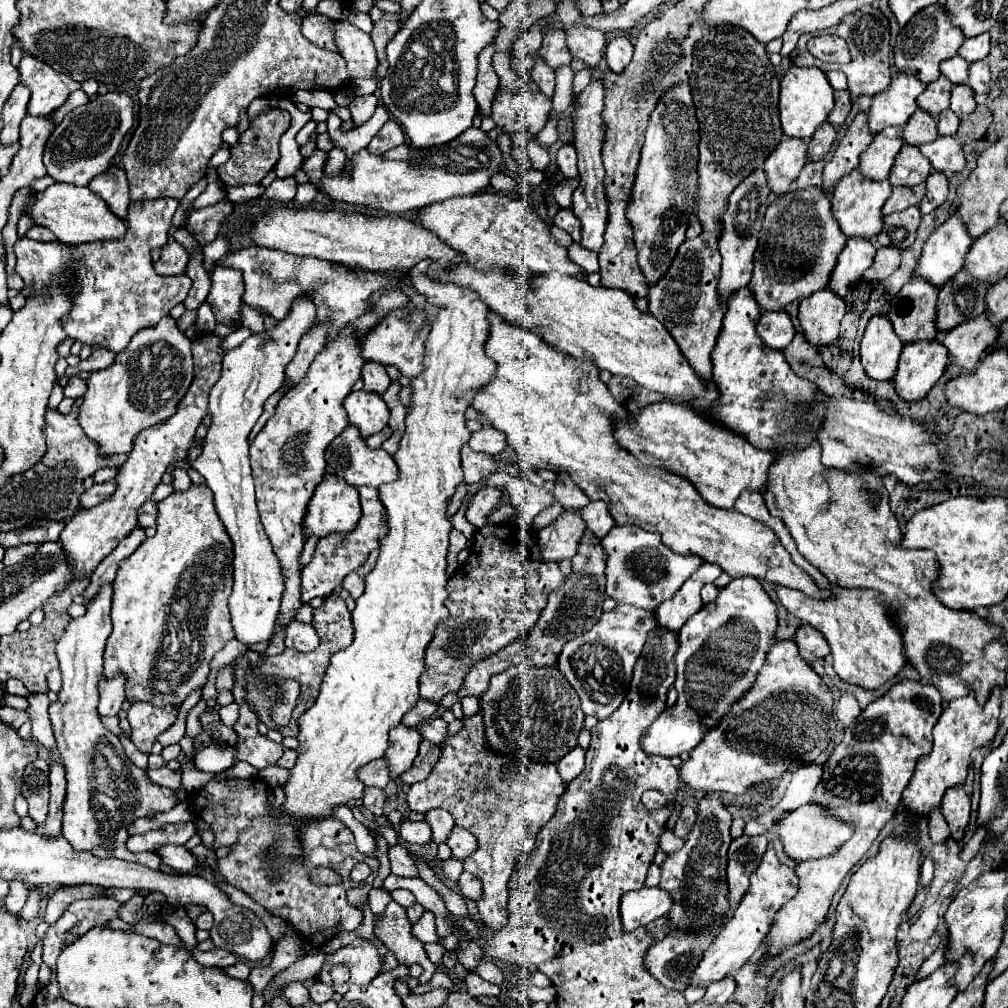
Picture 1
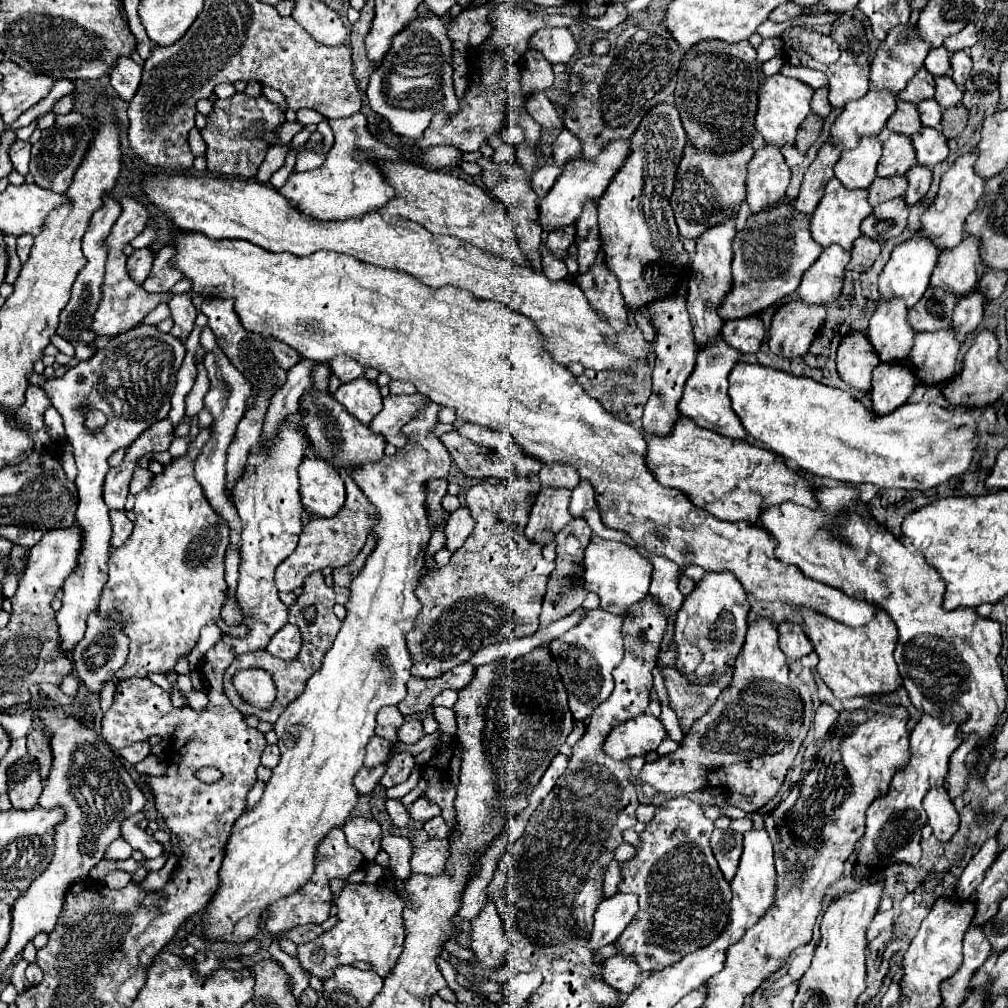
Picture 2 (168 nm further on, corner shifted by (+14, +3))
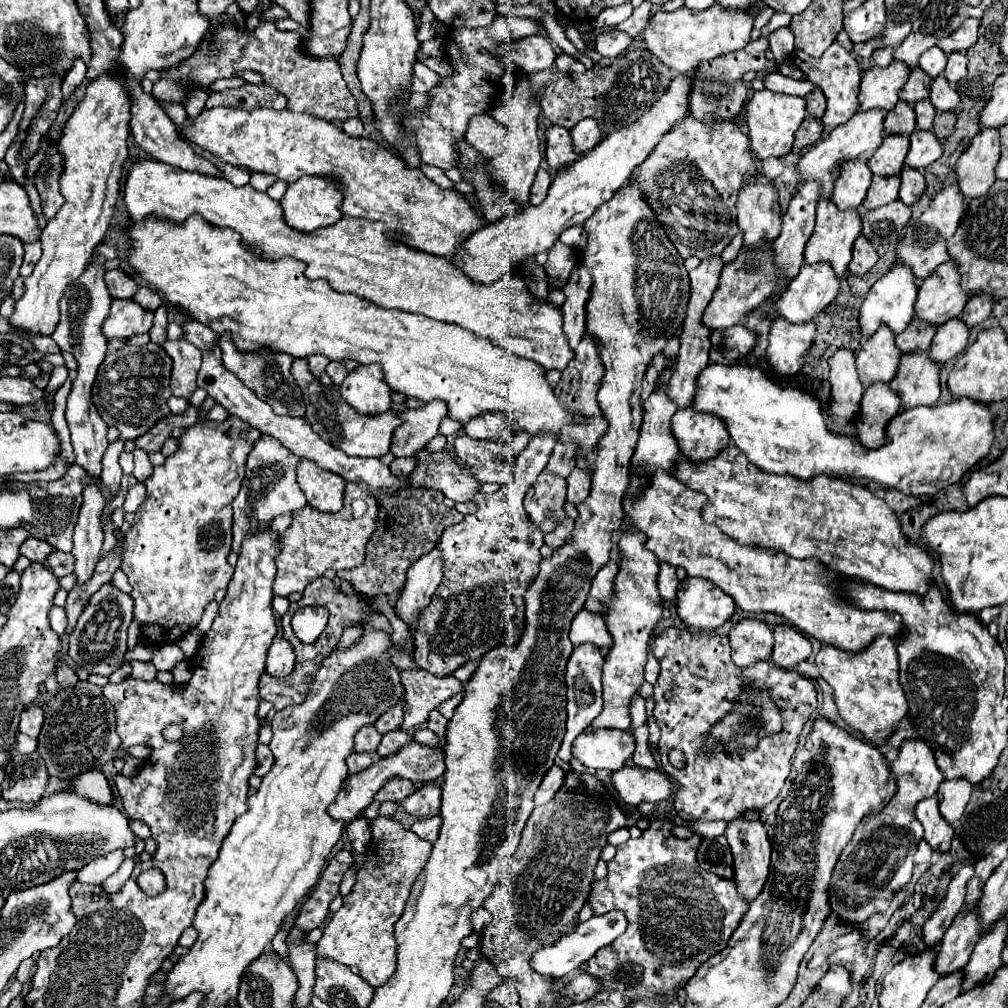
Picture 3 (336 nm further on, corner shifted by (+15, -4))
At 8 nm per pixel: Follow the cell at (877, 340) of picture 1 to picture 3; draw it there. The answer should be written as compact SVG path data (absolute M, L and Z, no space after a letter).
M838 349L828 359L828 365L832 383L830 413L836 417L836 421L854 419L864 393L856 371L856 353L852 349Z

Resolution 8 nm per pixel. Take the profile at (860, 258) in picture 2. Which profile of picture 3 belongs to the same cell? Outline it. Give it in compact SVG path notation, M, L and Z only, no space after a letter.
M858 237L854 243L854 253L852 253L852 261L848 265L848 271L852 275L866 275L878 261L878 253L876 249L870 245L870 241L866 237Z

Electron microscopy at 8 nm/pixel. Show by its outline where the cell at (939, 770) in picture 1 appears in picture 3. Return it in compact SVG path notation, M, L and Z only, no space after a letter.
M904 739L900 755L890 765L892 775L898 781L898 791L890 803L870 817L860 821L852 843L842 851L830 881L830 907L838 919L848 923L864 923L870 915L878 913L878 903L890 901L890 897L912 879L914 853L918 841L924 835L920 821L916 821L914 809L918 801L936 795L944 773L934 763L932 749L920 739Z

